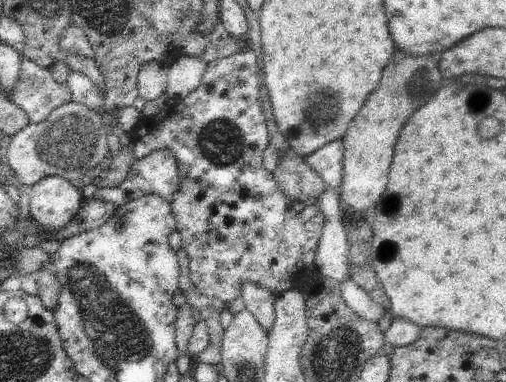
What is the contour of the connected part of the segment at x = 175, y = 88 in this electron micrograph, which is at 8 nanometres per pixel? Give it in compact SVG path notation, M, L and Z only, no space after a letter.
M183 55L168 67L166 92L171 100L185 100L194 89L197 89L207 65L201 57Z

